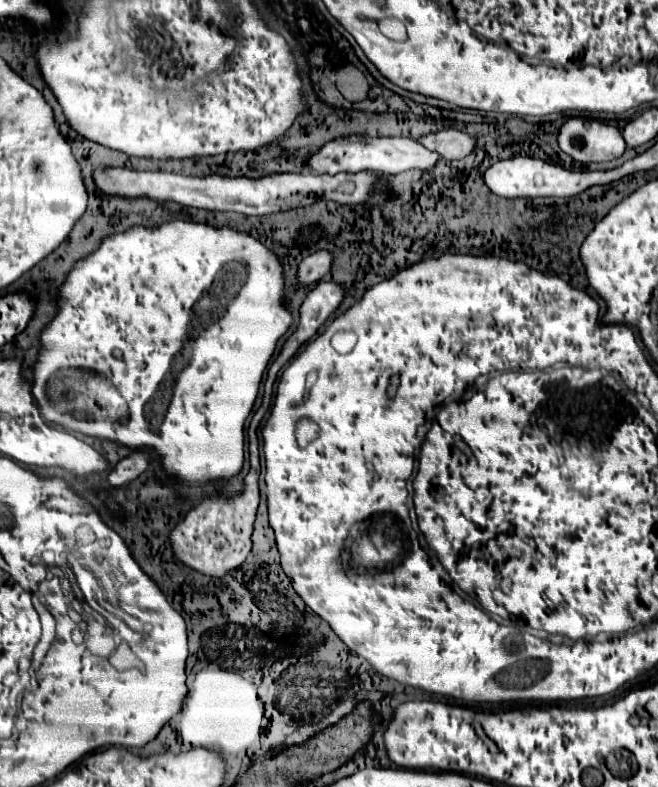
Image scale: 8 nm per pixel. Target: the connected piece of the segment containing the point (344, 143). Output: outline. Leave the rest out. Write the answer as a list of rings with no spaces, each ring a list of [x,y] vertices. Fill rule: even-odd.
[[[347,136],[325,144],[309,160],[309,174],[337,174],[337,172],[359,172],[359,170],[379,170],[385,174],[399,174],[411,168],[429,172],[441,162],[441,154],[425,148],[413,138],[369,138],[369,136]]]

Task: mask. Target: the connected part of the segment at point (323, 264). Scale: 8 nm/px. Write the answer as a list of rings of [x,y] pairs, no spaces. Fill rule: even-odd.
[[[319,250],[311,256],[307,256],[305,260],[301,260],[299,264],[299,280],[301,284],[315,284],[319,282],[329,270],[331,270],[331,264],[333,264],[333,254],[329,250]]]

